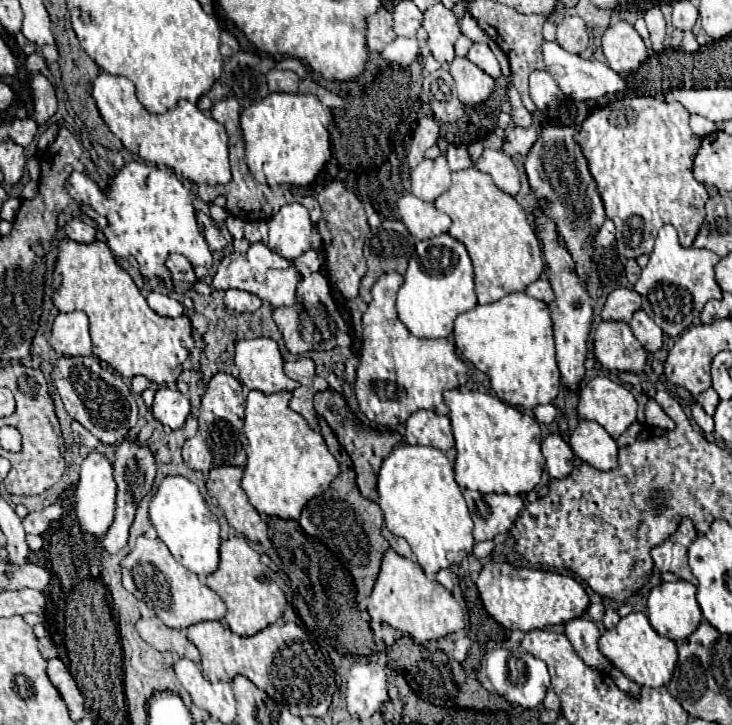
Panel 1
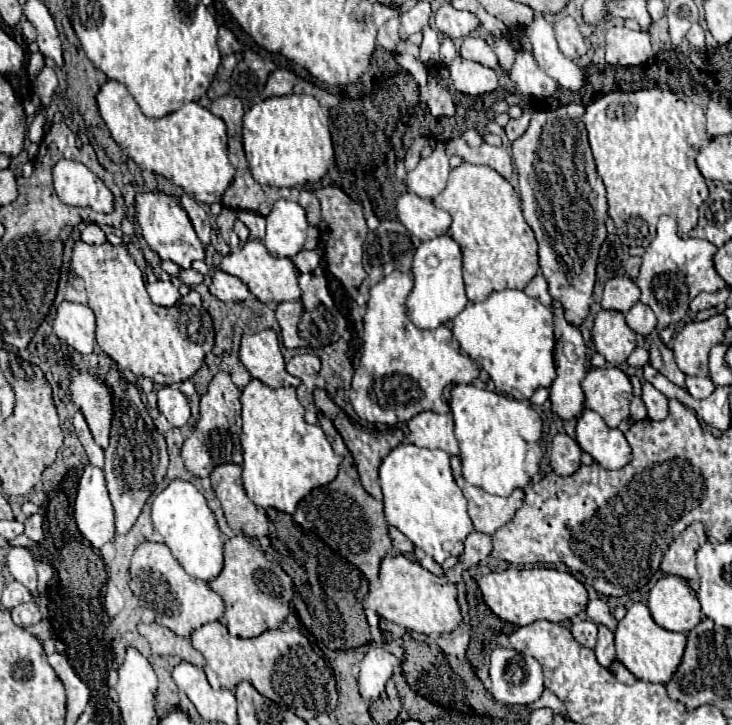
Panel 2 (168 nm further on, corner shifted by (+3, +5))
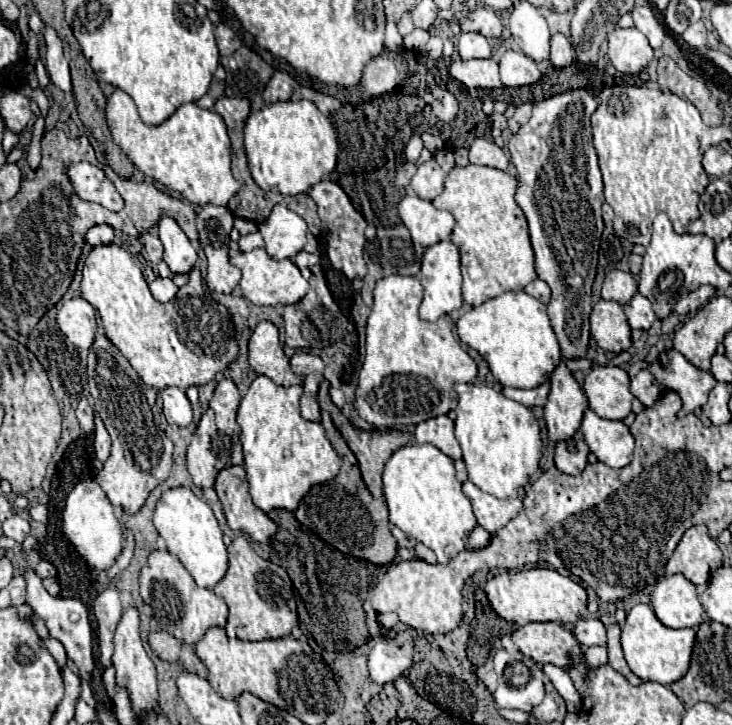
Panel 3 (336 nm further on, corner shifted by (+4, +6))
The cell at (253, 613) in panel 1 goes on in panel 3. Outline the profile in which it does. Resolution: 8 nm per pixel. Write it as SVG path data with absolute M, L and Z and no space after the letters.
M238 537L228 547L230 567L226 577L214 587L214 593L222 597L230 609L226 631L230 637L242 641L264 641L288 637L292 627L298 625L296 597L288 573L270 561L264 561L250 547L246 537Z

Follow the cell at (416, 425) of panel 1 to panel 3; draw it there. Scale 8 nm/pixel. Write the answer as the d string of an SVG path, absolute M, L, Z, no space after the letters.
M446 415L418 423L416 431L414 431L414 439L418 445L430 443L430 445L438 447L442 453L446 453L448 457L462 459L460 443L454 437L454 421Z

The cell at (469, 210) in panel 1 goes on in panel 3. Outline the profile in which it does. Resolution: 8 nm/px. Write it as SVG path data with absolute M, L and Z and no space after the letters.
M480 165L454 167L446 177L444 191L432 201L456 219L452 243L458 245L462 257L462 297L466 305L478 307L506 291L522 291L538 277L526 217L514 201L516 185L518 181L500 169Z

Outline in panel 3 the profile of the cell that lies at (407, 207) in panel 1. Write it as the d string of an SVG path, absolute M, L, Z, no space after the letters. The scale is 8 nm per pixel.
M408 193L400 201L398 213L408 227L412 241L422 247L430 247L438 241L448 241L454 229L452 213L436 209L430 201L420 199L416 193Z

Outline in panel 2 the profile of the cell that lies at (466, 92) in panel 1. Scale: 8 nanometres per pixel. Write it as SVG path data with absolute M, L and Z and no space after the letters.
M455 56L455 60L449 66L451 80L457 92L469 94L469 96L479 96L479 94L489 94L497 88L497 74L495 70L465 60L461 56Z

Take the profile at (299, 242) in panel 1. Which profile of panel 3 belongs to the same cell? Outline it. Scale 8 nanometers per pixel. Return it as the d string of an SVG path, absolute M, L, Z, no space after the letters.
M276 205L270 217L258 225L264 237L266 253L280 261L292 259L306 245L306 223L300 215L290 211L286 205Z

